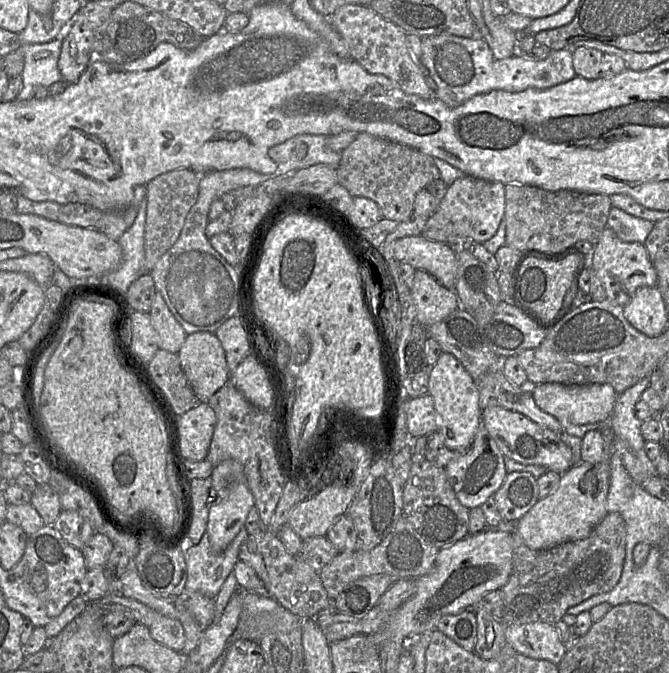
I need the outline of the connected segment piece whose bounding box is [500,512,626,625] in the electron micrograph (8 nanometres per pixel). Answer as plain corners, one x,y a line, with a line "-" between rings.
608,512
588,537
547,549
530,549
515,533
512,571
502,587
503,611
500,620
504,625
536,621
554,625
569,607
615,587
623,568
625,545
626,524
617,512

